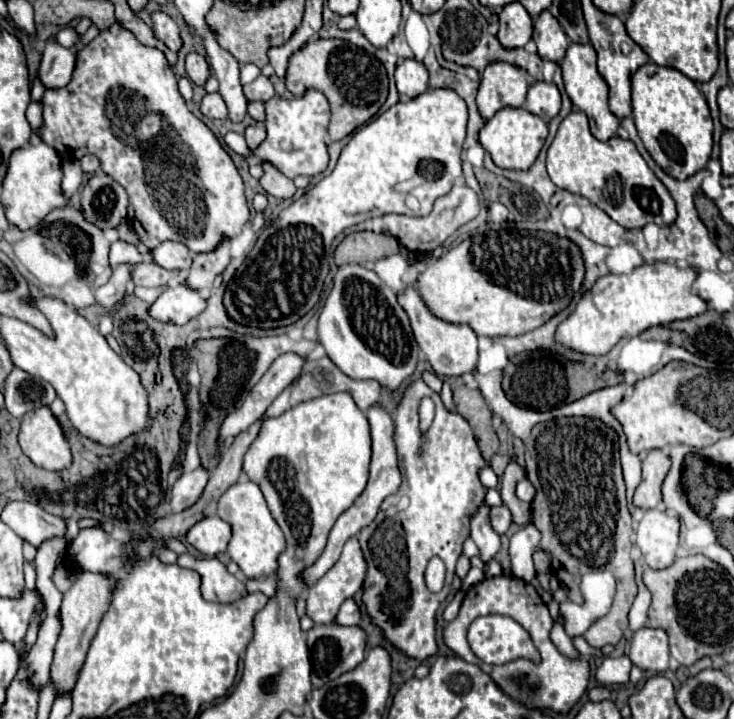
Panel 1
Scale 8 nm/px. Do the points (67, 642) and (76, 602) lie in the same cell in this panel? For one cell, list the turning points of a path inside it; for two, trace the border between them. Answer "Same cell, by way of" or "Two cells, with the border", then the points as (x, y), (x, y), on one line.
Same cell, by way of (69, 622)

